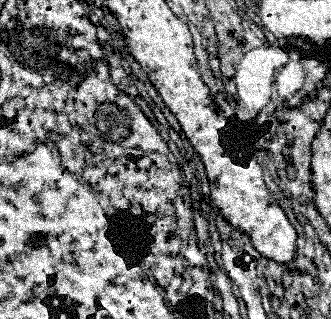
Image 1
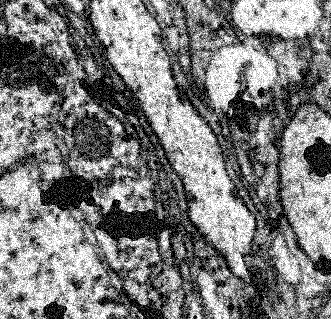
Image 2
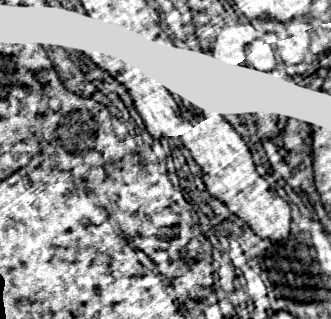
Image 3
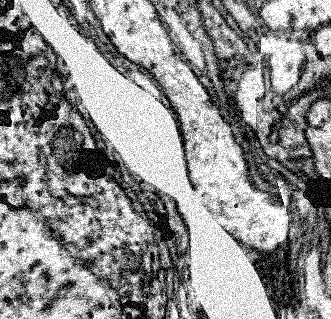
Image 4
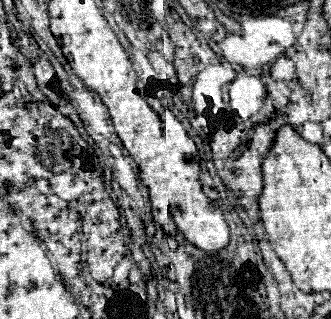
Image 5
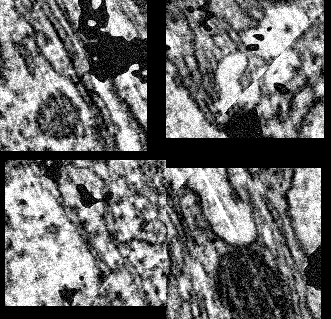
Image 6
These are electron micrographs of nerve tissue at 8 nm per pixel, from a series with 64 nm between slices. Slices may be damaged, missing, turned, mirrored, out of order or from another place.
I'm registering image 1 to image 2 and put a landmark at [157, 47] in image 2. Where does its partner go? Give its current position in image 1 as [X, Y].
[190, 55]

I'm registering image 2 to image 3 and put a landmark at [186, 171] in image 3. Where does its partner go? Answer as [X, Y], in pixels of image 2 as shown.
[172, 192]

